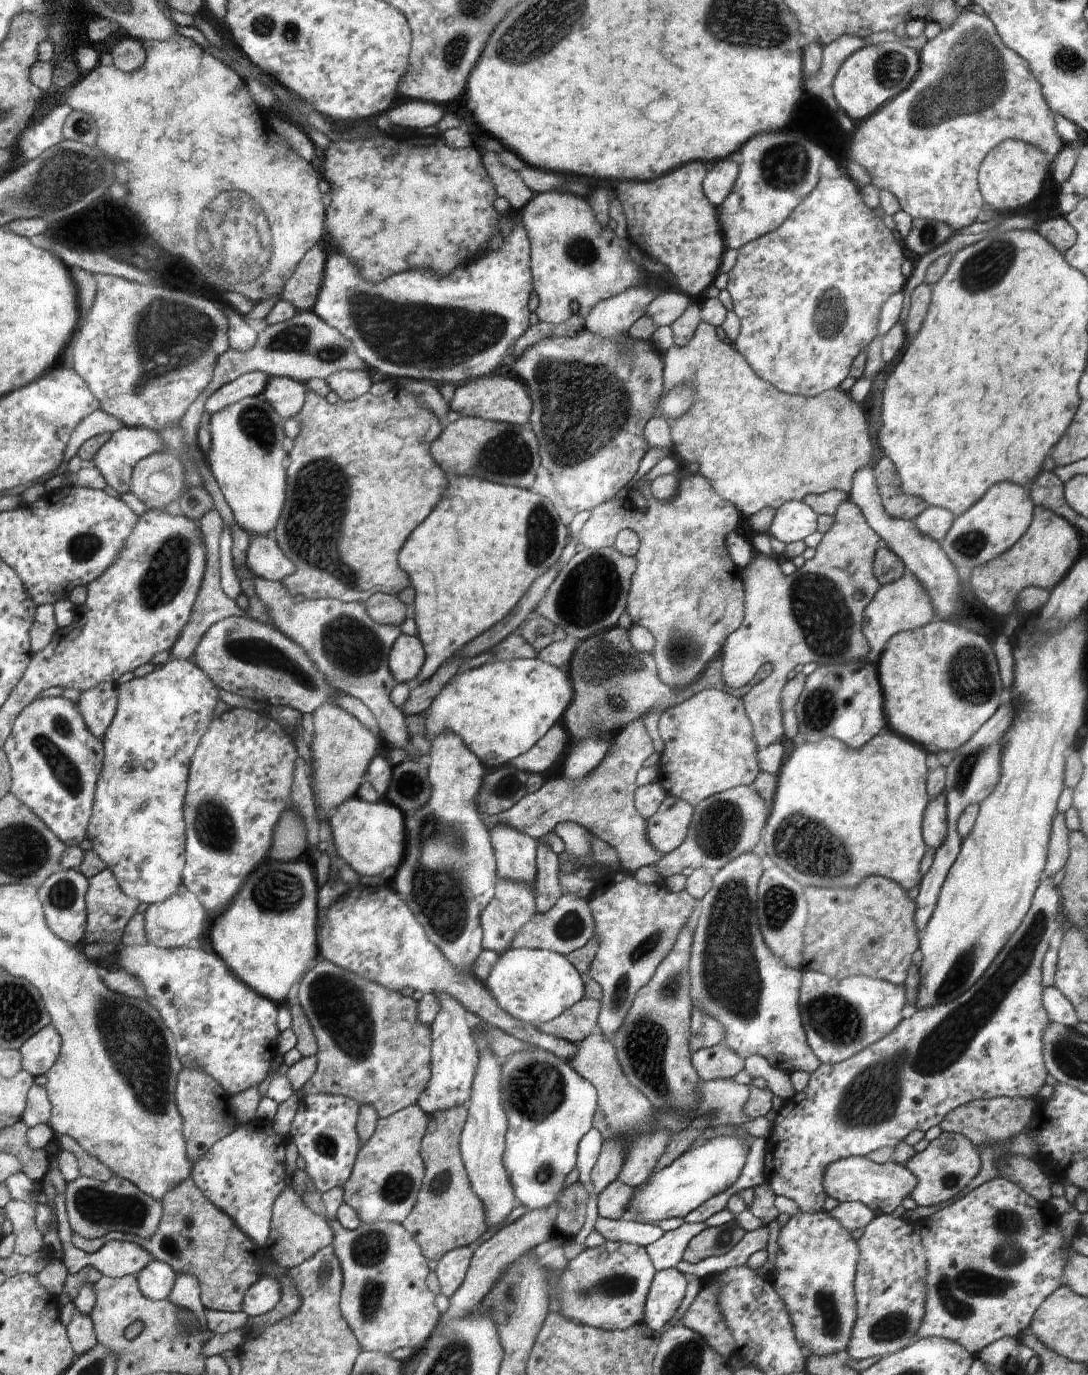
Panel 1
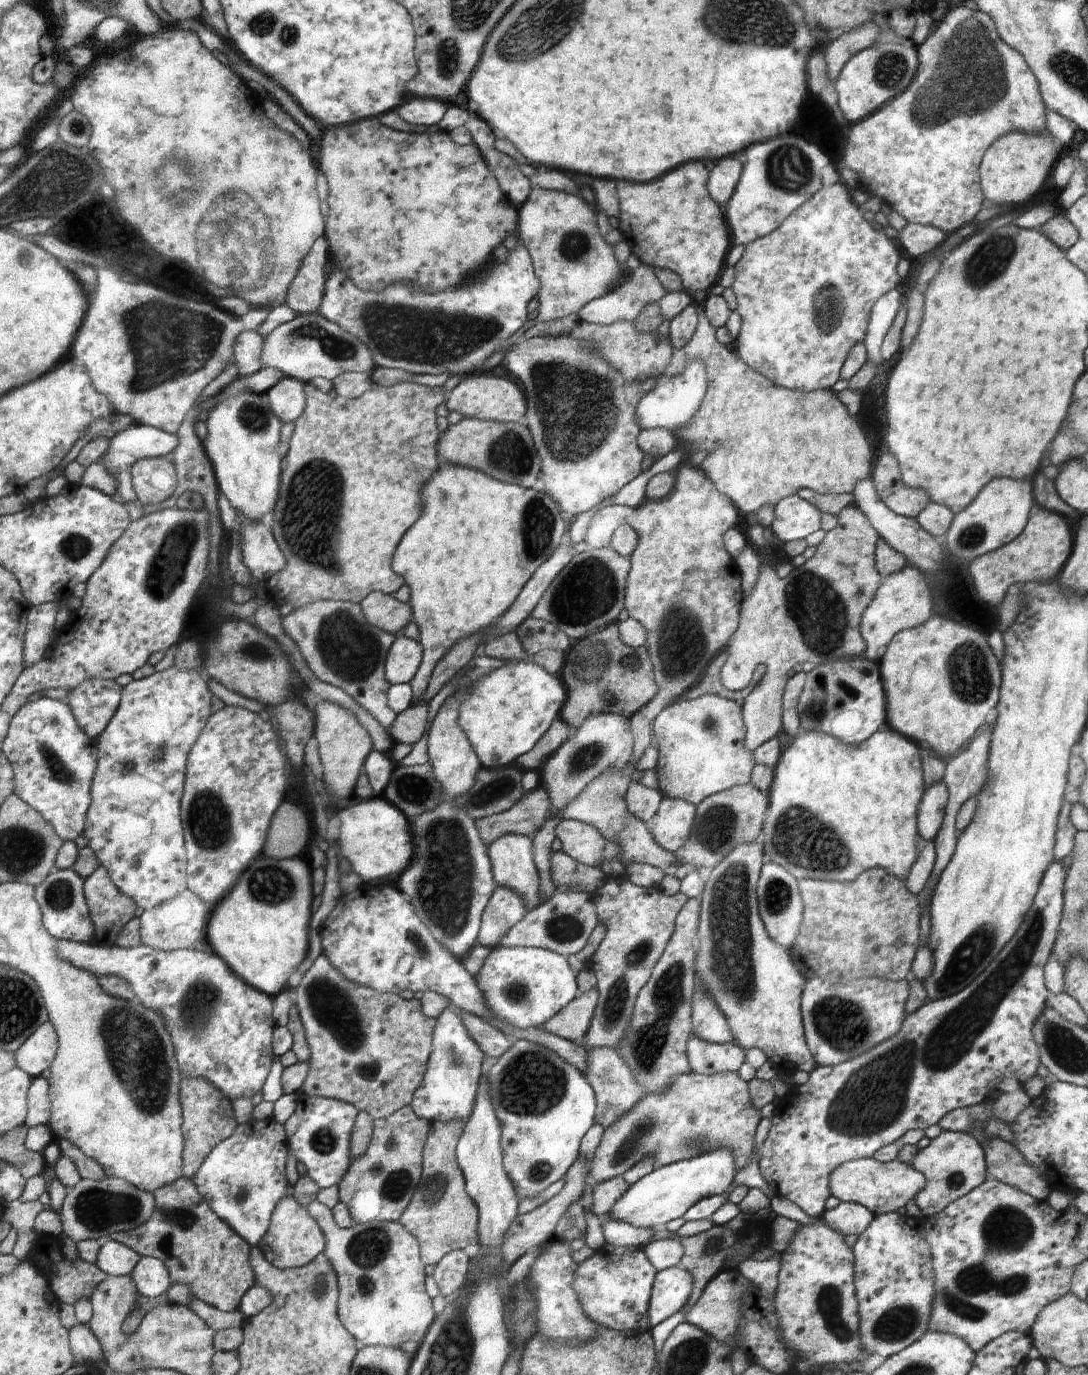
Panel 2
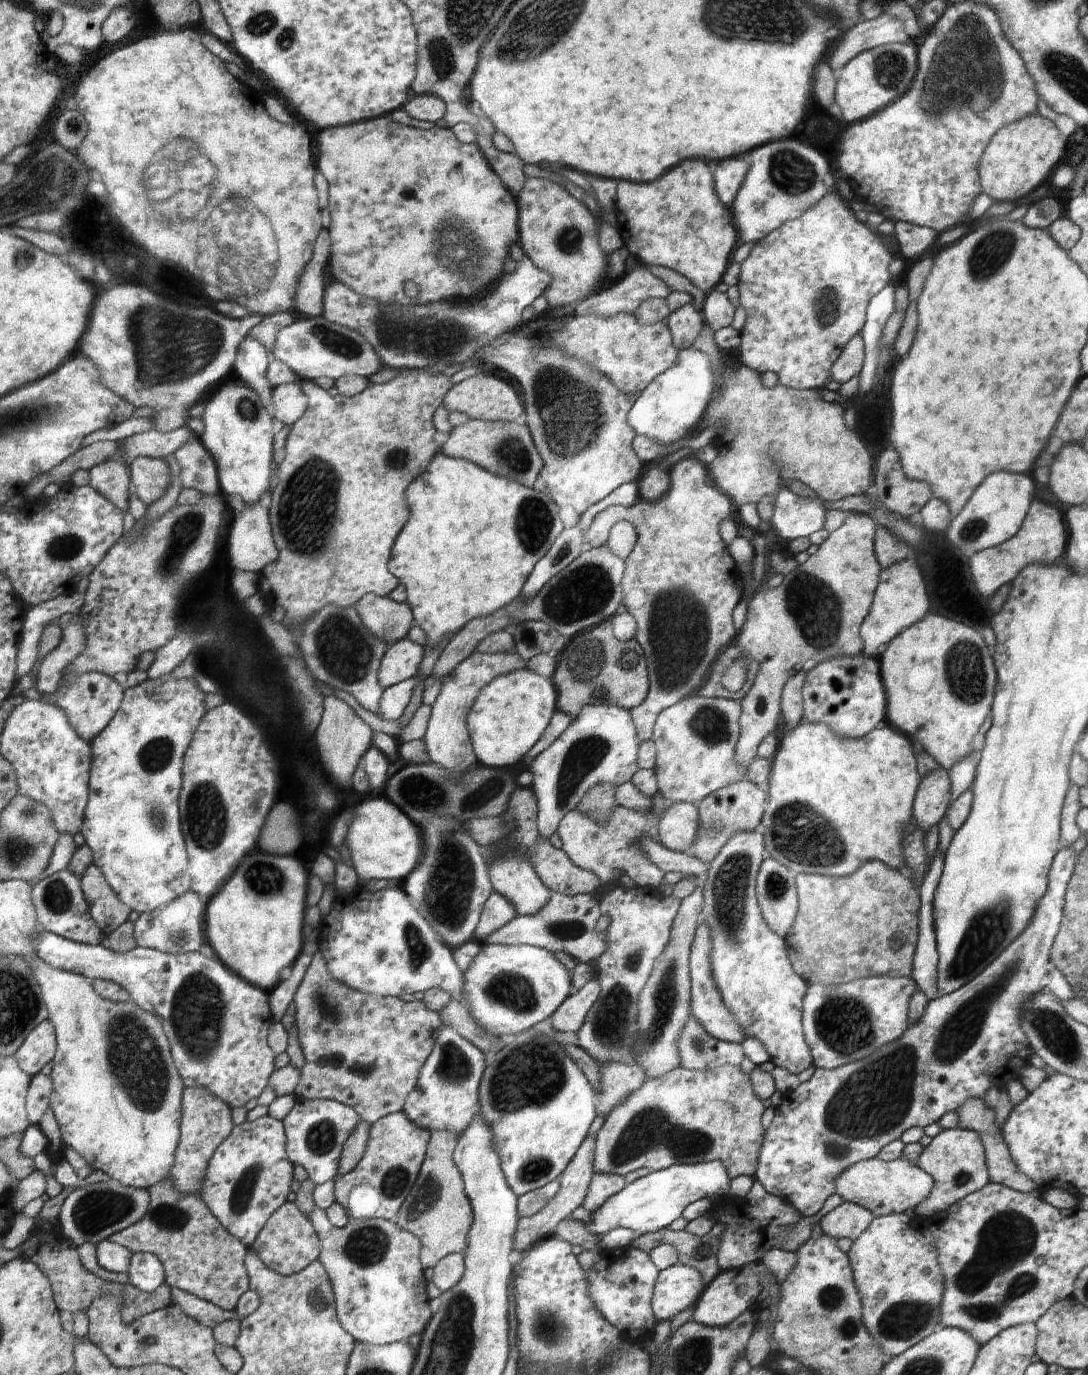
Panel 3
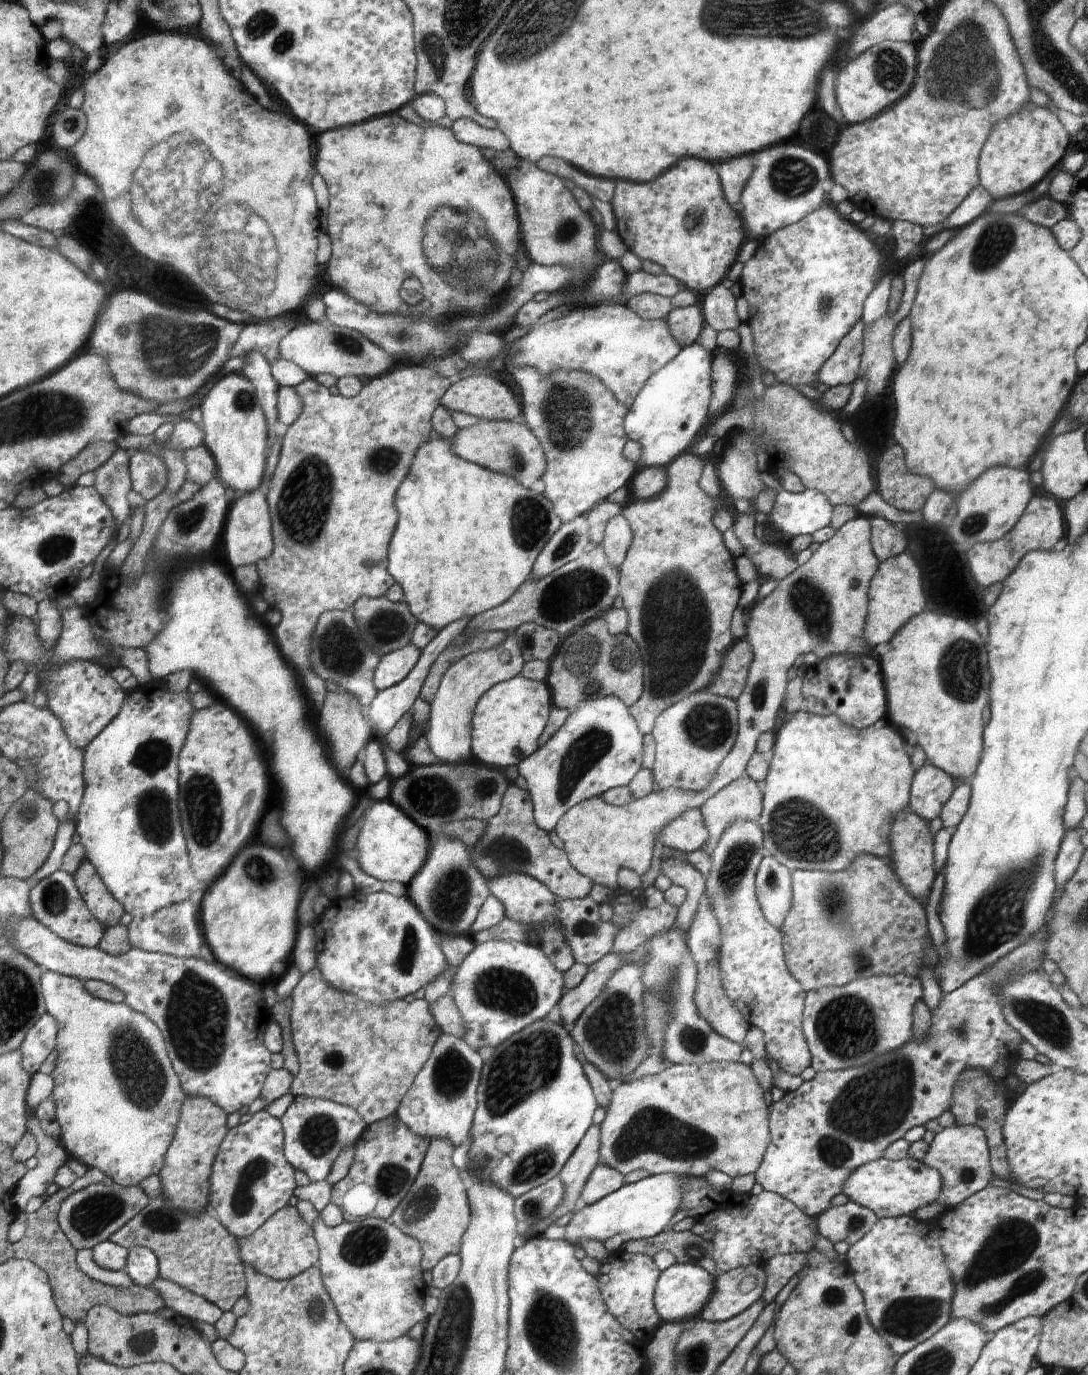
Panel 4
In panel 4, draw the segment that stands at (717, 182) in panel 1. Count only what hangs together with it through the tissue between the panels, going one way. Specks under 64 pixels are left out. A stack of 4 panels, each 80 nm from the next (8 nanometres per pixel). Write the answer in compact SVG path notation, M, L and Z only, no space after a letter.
M751 156L732 158L718 164L718 174L721 175L722 190L731 205L740 205L741 194L752 176L755 162Z

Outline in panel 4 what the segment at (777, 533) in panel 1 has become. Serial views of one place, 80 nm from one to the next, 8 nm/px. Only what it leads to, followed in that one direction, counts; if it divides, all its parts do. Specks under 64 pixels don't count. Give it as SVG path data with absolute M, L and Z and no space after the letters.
M776 477L771 485L777 497L768 518L784 536L811 535L831 523L833 503L823 492L805 488L802 492L791 493L780 486Z

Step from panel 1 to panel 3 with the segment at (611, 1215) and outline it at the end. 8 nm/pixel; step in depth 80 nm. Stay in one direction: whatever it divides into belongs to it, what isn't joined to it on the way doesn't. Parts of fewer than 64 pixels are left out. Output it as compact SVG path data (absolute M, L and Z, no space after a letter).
M594 1173L592 1184L581 1204L588 1212L600 1209L613 1194L619 1193L628 1183L619 1174Z

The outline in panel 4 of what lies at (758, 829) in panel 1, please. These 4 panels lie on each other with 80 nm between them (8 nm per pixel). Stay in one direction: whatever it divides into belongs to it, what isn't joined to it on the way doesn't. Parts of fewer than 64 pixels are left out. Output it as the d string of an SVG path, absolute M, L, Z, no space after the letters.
M746 775L710 797L700 808L709 829L709 840L702 849L708 854L715 850L721 833L734 822L756 821L761 816L764 798L762 784Z

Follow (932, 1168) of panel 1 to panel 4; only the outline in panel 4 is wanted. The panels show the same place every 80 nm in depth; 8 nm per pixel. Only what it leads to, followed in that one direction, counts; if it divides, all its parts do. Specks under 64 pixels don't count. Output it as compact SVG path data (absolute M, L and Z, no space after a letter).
M952 1125L939 1130L922 1162L939 1170L943 1178L941 1193L935 1202L947 1207L956 1206L987 1186L992 1176L989 1146L985 1130L978 1125Z

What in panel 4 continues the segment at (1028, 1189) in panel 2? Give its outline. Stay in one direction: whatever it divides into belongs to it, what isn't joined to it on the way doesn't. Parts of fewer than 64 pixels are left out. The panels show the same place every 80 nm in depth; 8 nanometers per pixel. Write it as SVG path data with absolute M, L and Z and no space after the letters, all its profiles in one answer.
M966 1067L954 1085L949 1111L954 1115L956 1125L978 1125L986 1133L989 1146L991 1171L1002 1179L1010 1180L1011 1172L1007 1163L1007 1148L1003 1139L1004 1117L1010 1105L1018 1098L1006 1078L999 1079L990 1075L982 1067Z

